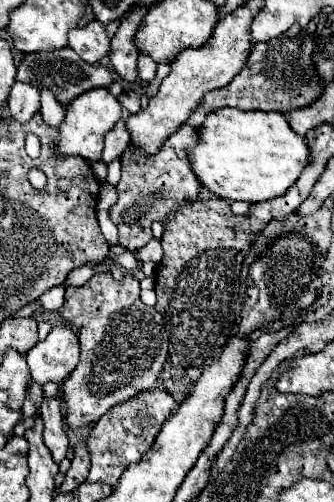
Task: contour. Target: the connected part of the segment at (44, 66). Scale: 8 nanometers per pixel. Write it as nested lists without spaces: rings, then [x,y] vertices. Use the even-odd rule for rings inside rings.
[[[66,49],[64,53],[28,53],[28,55],[24,55],[24,59],[18,67],[16,81],[30,83],[38,91],[48,89],[54,93],[56,101],[60,101],[62,105],[68,105],[72,99],[76,99],[78,95],[82,95],[90,89],[108,87],[112,83],[112,71],[102,67],[102,65],[84,63],[74,51]]]

